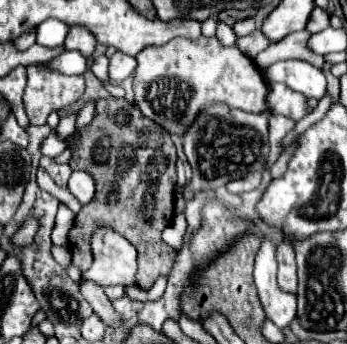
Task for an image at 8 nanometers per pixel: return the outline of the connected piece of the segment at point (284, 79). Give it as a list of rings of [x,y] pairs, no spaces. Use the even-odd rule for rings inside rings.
[[[302,59],[278,61],[266,69],[270,81],[286,83],[290,89],[302,93],[306,99],[322,99],[326,95],[326,79],[320,69]]]

